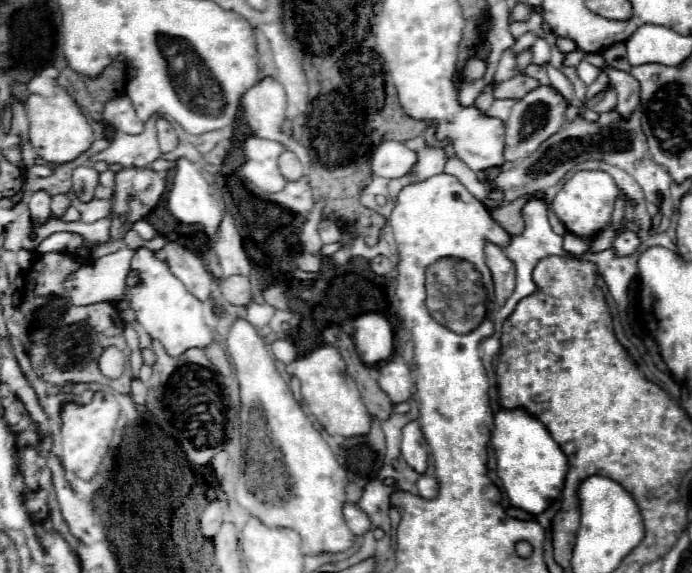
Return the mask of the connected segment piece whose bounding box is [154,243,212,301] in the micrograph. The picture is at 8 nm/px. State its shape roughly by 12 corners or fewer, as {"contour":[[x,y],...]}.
{"contour":[[166,243],[154,255],[200,301],[212,293],[212,275],[186,247]]}

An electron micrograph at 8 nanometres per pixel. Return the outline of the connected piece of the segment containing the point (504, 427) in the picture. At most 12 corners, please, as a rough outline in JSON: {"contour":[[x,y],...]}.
{"contour":[[526,411],[494,415],[492,447],[514,507],[540,515],[568,459]]}

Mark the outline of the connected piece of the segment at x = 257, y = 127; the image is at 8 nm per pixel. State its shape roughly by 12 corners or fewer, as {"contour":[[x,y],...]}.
{"contour":[[264,77],[242,97],[256,137],[286,143],[286,93]]}

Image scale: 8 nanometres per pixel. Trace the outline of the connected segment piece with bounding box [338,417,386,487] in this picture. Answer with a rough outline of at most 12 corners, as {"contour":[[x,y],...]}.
{"contour":[[380,421],[342,441],[338,461],[360,487],[378,475],[386,455]]}

